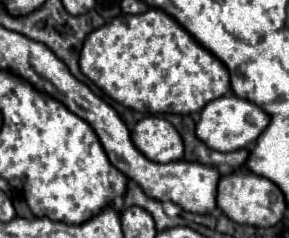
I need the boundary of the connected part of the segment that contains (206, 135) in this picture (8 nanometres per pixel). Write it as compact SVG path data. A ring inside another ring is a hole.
M224 95L224 97L218 97L218 99L210 101L202 109L196 131L198 131L198 137L210 149L222 151L222 153L230 153L230 151L246 149L252 143L256 143L256 139L268 127L268 123L270 123L270 115L264 113L256 103L246 101L246 99L240 99L236 95Z

